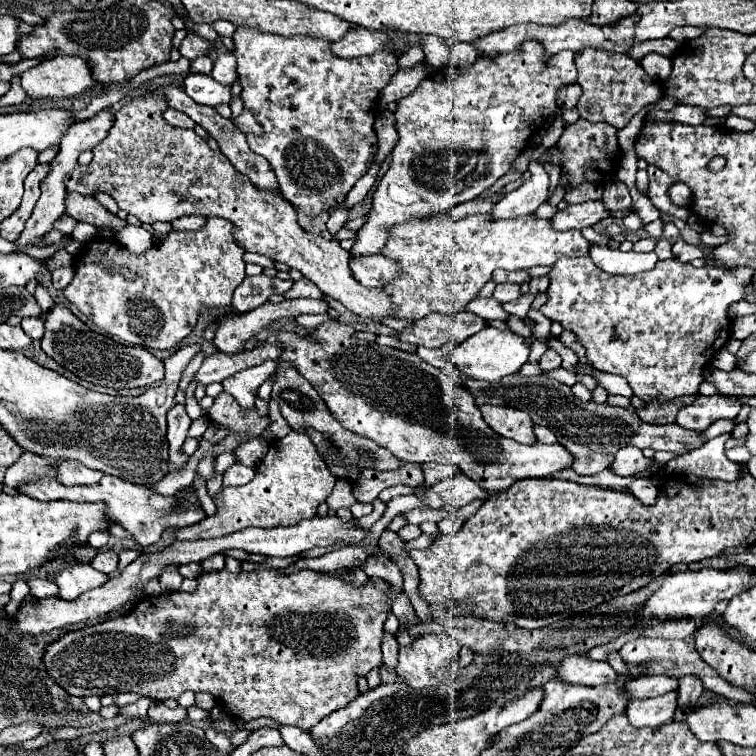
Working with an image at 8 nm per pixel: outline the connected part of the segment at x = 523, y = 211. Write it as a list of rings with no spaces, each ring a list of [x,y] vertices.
[[[539,163],[529,165],[531,179],[525,181],[519,189],[507,193],[495,207],[495,219],[511,219],[535,213],[535,209],[549,199],[549,175]]]

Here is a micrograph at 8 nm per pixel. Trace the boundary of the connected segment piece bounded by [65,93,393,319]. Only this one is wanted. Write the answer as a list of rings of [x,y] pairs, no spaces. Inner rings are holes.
[[[145,93],[141,97],[133,97],[115,113],[115,125],[109,135],[93,147],[93,159],[89,165],[75,169],[65,179],[65,189],[81,195],[107,193],[111,195],[119,209],[125,209],[129,215],[135,215],[141,223],[155,221],[173,221],[183,215],[201,215],[201,217],[223,217],[233,223],[233,237],[239,247],[251,253],[265,255],[273,261],[287,263],[291,269],[303,273],[303,277],[311,279],[323,295],[329,295],[341,301],[349,311],[359,317],[375,319],[375,317],[391,317],[391,301],[381,289],[369,289],[357,283],[349,271],[349,251],[341,249],[339,241],[323,239],[319,235],[307,233],[297,223],[297,211],[293,205],[283,199],[277,191],[267,191],[255,187],[249,177],[241,175],[229,159],[221,151],[213,151],[205,139],[201,139],[195,129],[173,127],[163,119],[163,111],[167,109],[167,99],[157,93]]]

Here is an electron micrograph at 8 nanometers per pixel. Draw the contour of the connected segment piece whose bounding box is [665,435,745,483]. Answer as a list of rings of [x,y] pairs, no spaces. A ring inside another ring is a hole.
[[[719,435],[711,441],[707,441],[701,449],[693,449],[687,455],[673,457],[667,465],[665,471],[667,475],[679,475],[687,479],[687,483],[695,483],[697,479],[703,477],[713,477],[713,479],[723,479],[723,481],[733,481],[743,475],[741,463],[733,463],[725,457],[725,441],[731,435]]]

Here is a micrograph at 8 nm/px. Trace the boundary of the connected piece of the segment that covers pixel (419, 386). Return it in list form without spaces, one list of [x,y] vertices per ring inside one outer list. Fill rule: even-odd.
[[[339,321],[323,323],[309,337],[287,331],[277,333],[283,345],[281,359],[297,365],[297,371],[325,399],[331,415],[349,431],[377,441],[407,463],[451,463],[489,491],[505,491],[519,479],[549,477],[573,465],[575,457],[559,443],[545,445],[535,441],[533,445],[521,445],[495,435],[481,419],[473,395],[419,355],[353,341],[353,333],[349,325]]]

